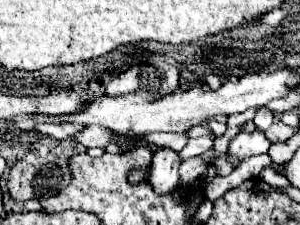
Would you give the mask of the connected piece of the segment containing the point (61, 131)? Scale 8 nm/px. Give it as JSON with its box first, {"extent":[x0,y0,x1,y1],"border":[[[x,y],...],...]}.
{"extent":[37,123,86,140],"border":[[[37,123],[37,129],[41,131],[42,135],[49,136],[52,139],[63,140],[70,138],[76,132],[81,131],[86,127],[85,124],[80,123],[62,123],[62,124],[54,124],[54,123]]]}

